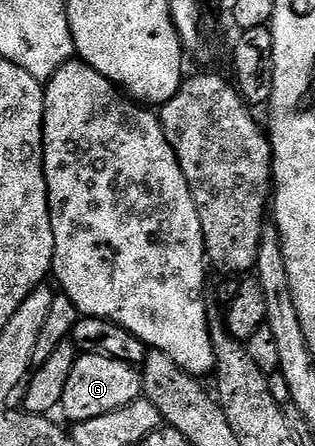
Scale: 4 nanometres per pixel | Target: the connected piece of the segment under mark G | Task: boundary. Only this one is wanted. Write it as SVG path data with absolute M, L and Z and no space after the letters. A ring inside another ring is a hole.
M84 352L77 357L59 405L59 409L64 410L70 421L80 424L87 423L88 419L98 414L114 412L145 393L146 378L141 367L139 370L138 367L131 366L126 359L115 358L112 354L92 353L96 352Z

